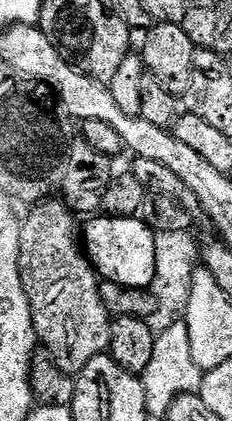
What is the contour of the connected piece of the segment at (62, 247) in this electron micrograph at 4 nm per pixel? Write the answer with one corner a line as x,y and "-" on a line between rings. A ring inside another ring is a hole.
47,200
36,205
28,218
22,219
20,228
20,272
25,296
31,305
35,325
35,337
42,349
50,352
57,360
61,372
77,376
99,354
111,349
111,324
113,315
105,308
99,291
100,277
95,273
91,261
81,249
81,226
76,215
59,200

